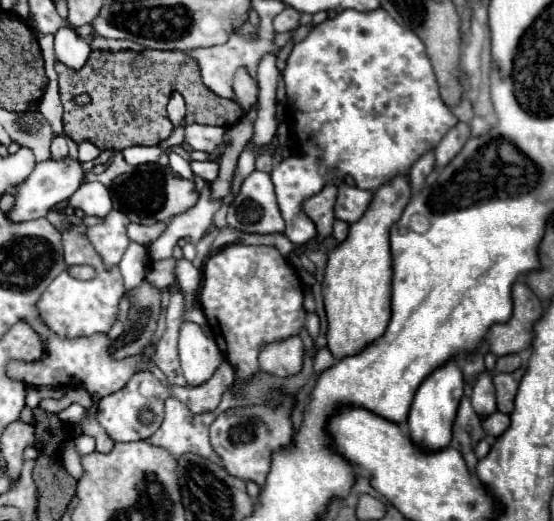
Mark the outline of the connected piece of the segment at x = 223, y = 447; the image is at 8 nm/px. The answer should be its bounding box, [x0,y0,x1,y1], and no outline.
[211,397,295,487]

